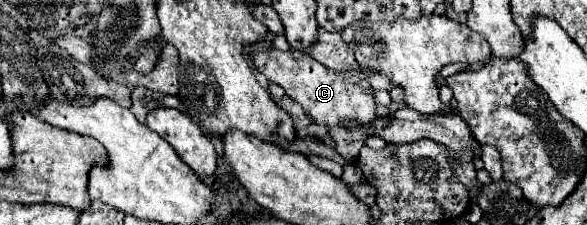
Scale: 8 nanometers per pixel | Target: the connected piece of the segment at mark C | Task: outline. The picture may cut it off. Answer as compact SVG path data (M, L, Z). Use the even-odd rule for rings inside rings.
M275 47L263 51L263 61L253 61L255 67L271 81L285 89L285 93L297 101L305 113L309 113L319 125L333 127L341 119L351 119L357 123L367 123L375 119L373 87L367 79L351 83L341 73L325 69L319 61L309 57L307 51L279 51Z

